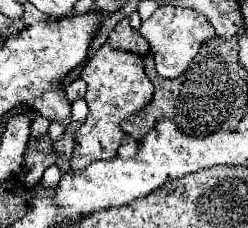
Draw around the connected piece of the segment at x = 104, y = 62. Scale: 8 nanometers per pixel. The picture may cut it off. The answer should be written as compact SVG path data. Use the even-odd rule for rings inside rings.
M109 43L97 49L93 59L83 67L81 79L87 81L85 101L89 105L89 115L81 129L75 133L77 145L69 161L69 167L73 171L83 169L99 159L117 157L117 149L125 137L125 133L121 131L121 121L133 117L139 109L145 109L153 99L153 85L143 71L143 57L117 51Z

